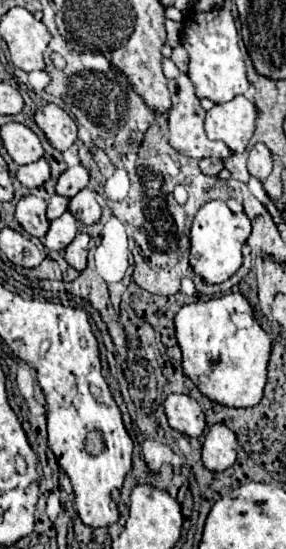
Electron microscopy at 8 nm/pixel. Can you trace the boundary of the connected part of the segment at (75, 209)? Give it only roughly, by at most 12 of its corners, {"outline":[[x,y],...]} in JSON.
{"outline":[[90,188],[70,200],[70,210],[82,224],[94,224],[102,214]]}

